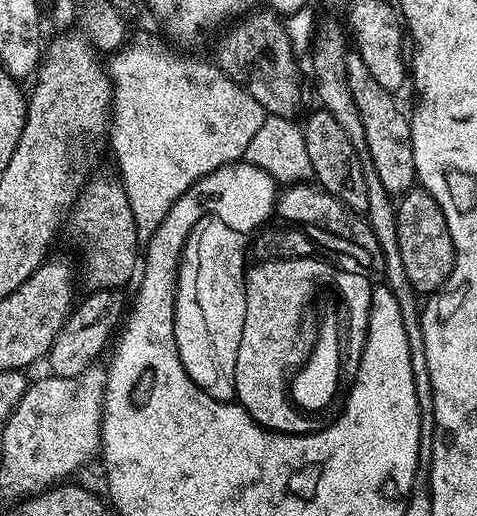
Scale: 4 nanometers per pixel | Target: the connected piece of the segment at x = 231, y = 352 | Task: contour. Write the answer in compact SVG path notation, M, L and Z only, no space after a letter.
M206 215L194 227L194 231L188 237L188 242L184 244L184 259L180 263L180 281L176 284L176 318L174 319L174 335L176 336L176 346L182 367L186 375L197 385L199 389L205 389L214 399L231 402L236 395L234 387L234 367L238 359L238 343L242 343L242 323L246 323L246 291L244 283L246 280L246 264L244 265L244 253L246 257L245 234L239 228L227 225L224 221L219 221L216 215Z

